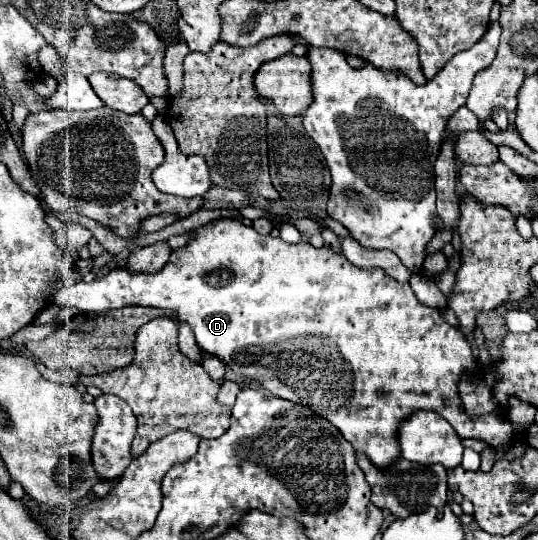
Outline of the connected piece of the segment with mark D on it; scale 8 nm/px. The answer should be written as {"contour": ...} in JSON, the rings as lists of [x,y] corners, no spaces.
{"contour":[[[221,218],[221,220],[215,220],[215,222],[207,224],[207,226],[195,228],[195,230],[191,230],[191,236],[193,238],[183,248],[175,248],[171,252],[169,262],[159,272],[145,274],[145,272],[131,272],[127,268],[115,268],[107,276],[103,276],[101,280],[93,280],[91,284],[77,282],[73,286],[61,288],[55,294],[53,303],[59,308],[75,308],[79,312],[105,312],[105,310],[111,310],[111,308],[125,308],[125,306],[155,306],[155,308],[175,310],[177,312],[175,320],[187,322],[191,326],[191,330],[195,332],[195,340],[197,340],[199,348],[205,354],[217,356],[233,372],[237,372],[241,376],[247,376],[251,380],[257,380],[273,396],[279,396],[279,398],[309,406],[315,414],[319,414],[321,418],[327,418],[343,434],[343,438],[359,454],[365,454],[379,470],[389,468],[391,464],[395,464],[401,458],[401,446],[399,446],[399,438],[397,438],[399,426],[403,424],[405,418],[409,418],[417,410],[429,410],[429,412],[435,412],[435,414],[443,416],[455,428],[459,438],[475,438],[475,440],[485,442],[491,448],[501,448],[501,446],[511,442],[513,424],[505,416],[499,416],[499,414],[469,416],[465,412],[463,400],[459,396],[459,382],[461,382],[463,374],[471,372],[477,366],[471,344],[457,328],[453,328],[451,324],[447,324],[443,320],[443,316],[441,316],[441,312],[437,308],[429,308],[429,306],[421,304],[417,300],[417,296],[413,294],[411,284],[401,284],[401,282],[389,278],[381,270],[361,270],[361,268],[353,266],[343,254],[337,254],[337,252],[333,252],[331,248],[325,248],[325,246],[323,248],[313,248],[309,242],[289,244],[289,242],[283,242],[281,238],[261,236],[251,226],[245,226],[241,220],[233,220],[233,218]]]}

